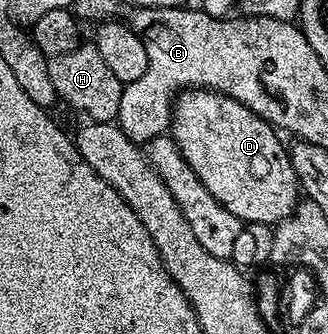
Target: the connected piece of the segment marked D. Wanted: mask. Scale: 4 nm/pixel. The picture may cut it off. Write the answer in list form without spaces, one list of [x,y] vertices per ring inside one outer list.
[[[212,89],[183,90],[172,106],[170,136],[178,143],[178,151],[182,151],[186,163],[194,167],[194,175],[202,179],[202,187],[206,187],[206,191],[210,191],[210,195],[214,195],[214,199],[218,199],[220,205],[241,223],[275,226],[295,211],[298,182],[288,149],[280,142],[281,134],[234,98],[225,93],[215,93]]]

